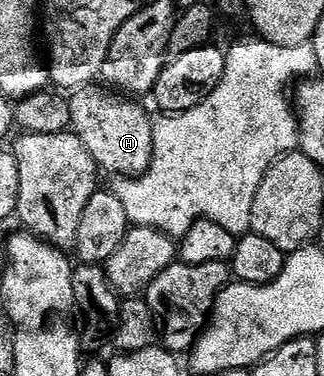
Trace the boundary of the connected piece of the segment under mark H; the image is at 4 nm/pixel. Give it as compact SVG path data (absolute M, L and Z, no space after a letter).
M86 88L84 90L78 91L77 93L74 93L70 98L70 102L67 102L67 107L69 110L69 116L70 116L70 131L76 136L77 139L80 140L82 144L84 144L84 148L86 152L92 157L94 160L94 165L101 169L103 168L105 171L115 174L117 176L123 176L122 179L125 180L136 180L140 178L142 175L146 173L146 171L150 168L150 160L151 156L153 155L153 130L152 130L152 119L148 118L146 112L139 106L131 103L134 101L131 101L130 99L110 94L107 92L104 92L105 94L97 91L97 88Z

